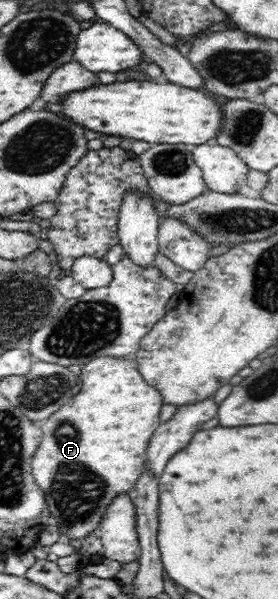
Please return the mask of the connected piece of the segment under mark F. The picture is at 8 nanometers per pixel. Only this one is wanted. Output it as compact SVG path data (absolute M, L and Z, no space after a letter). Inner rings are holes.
M105 356L95 358L84 366L80 376L82 378L80 394L76 394L74 400L70 400L70 402L61 406L40 427L43 435L41 436L38 449L35 451L31 462L32 474L38 485L40 485L40 488L44 491L48 510L52 516L52 522L57 525L58 532L60 532L60 540L65 540L66 542L69 542L69 540L83 540L91 532L97 533L103 521L103 516L107 513L111 502L122 493L128 494L128 492L135 488L136 482L138 482L140 475L144 472L144 452L148 449L148 442L150 442L152 432L156 430L156 427L160 423L160 409L163 405L162 395L144 380L140 371L136 369L134 358L126 359L126 357L114 358Z

